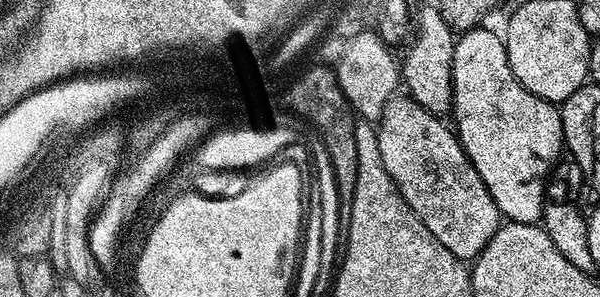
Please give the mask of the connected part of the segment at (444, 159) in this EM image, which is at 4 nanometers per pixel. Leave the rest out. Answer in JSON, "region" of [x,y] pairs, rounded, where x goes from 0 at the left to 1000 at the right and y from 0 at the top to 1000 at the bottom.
{"region":[[[688,327],[652,333],[627,418],[633,529],[640,529],[640,569],[647,569],[673,677],[680,677],[713,785],[762,872],[788,879],[832,771],[830,694],[800,582],[785,562],[762,451],[737,414],[732,391],[707,367]]]}

